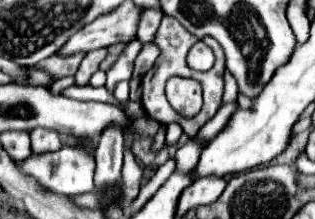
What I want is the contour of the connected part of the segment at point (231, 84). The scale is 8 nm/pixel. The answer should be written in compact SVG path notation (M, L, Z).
M228 70L224 72L224 82L226 82L226 88L224 88L224 102L234 102L234 100L236 100L236 94L238 94L238 84L234 82L234 76L230 76Z

